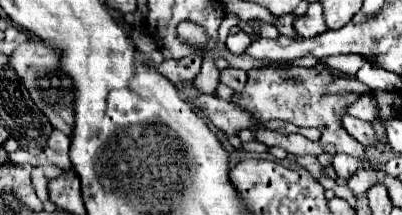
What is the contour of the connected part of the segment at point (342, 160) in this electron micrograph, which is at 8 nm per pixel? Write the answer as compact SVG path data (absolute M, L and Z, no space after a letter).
M335 155L333 157L333 169L335 169L335 173L341 177L341 179L349 179L349 177L353 177L357 171L359 171L359 167L361 167L361 161L357 161L353 155Z

